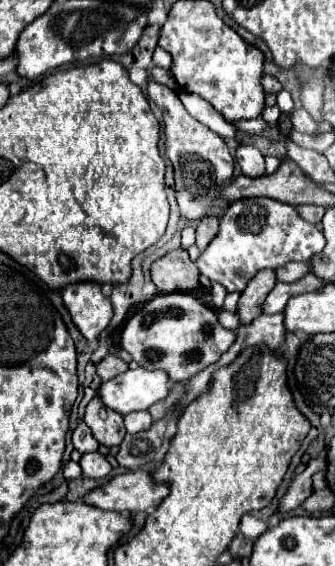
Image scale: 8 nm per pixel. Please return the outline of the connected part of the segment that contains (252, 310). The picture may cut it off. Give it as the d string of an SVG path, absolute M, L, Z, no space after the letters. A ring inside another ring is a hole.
M261 270L245 288L245 292L241 292L239 304L237 304L237 314L239 314L239 322L253 322L253 318L261 316L261 306L269 294L269 290L273 290L275 286L275 270Z

